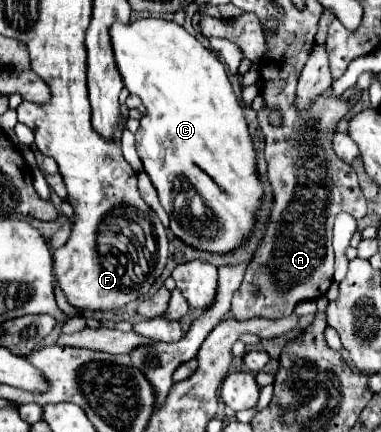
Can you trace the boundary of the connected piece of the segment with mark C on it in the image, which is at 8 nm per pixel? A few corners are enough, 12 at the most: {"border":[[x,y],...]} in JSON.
{"border":[[164,19],[110,27],[136,151],[200,251],[264,189],[224,65]]}

